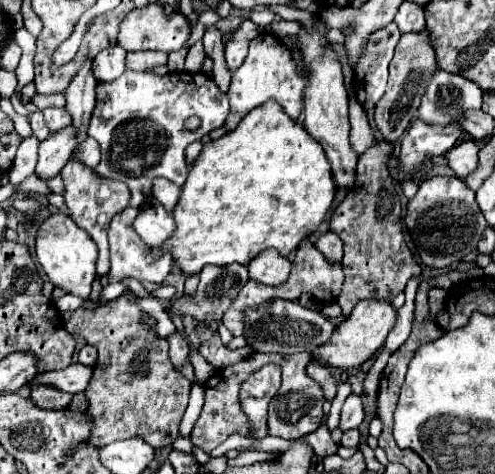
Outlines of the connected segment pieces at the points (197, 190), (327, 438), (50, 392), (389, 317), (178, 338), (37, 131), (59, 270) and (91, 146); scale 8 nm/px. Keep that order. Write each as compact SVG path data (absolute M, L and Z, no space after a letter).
M267 101L255 107L241 119L233 133L223 135L217 141L209 141L199 159L195 161L189 177L183 185L181 199L173 211L177 229L169 241L157 251L171 251L173 261L185 275L199 273L203 265L247 265L263 249L275 247L281 255L289 255L299 247L303 239L309 239L323 223L331 203L335 199L335 183L331 179L329 161L323 147L305 131L303 123L289 119L281 105Z
M321 424L316 431L309 433L300 439L306 441L314 449L314 453L323 458L337 453L339 447L333 441L325 424Z
M33 387L31 399L35 401L35 405L43 409L65 409L71 403L73 395L65 391L57 391L55 387Z
M365 299L365 301L357 303L355 309L351 311L351 315L337 327L331 341L313 353L313 359L317 363L341 367L341 369L359 367L361 363L371 359L383 347L389 331L395 327L395 321L397 321L397 309L389 301Z
M175 333L169 337L171 347L169 347L169 357L175 367L183 367L183 363L189 359L189 345L181 333Z
M29 113L29 115L27 115L27 121L29 121L31 129L33 129L33 135L35 135L39 141L43 141L43 139L49 135L49 129L45 127L45 121L43 121L43 113Z
M63 211L53 213L39 225L37 239L35 239L35 253L37 253L37 261L41 263L45 275L55 287L63 287L69 293L81 297L83 301L89 299L91 283L95 279L97 247L89 239L89 235L85 235L85 231L77 227L73 219L69 219L69 215L65 215Z
M87 139L79 147L79 159L89 167L97 167L97 163L99 163L99 143L95 139Z

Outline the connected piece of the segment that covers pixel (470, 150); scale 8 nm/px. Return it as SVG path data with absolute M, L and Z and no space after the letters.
M463 141L447 151L449 167L457 173L457 177L465 179L475 167L477 167L477 155L479 147L475 141Z

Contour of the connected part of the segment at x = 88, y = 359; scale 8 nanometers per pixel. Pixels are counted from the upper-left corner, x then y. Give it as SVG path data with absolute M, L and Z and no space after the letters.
M90 345L83 347L78 354L78 362L84 365L93 366L96 363L96 360L97 350Z

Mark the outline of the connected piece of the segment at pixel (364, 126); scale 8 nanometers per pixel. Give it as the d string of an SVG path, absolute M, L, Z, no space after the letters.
M355 97L349 99L349 121L351 121L351 145L357 155L369 149L375 141L375 131L367 123L367 113Z

